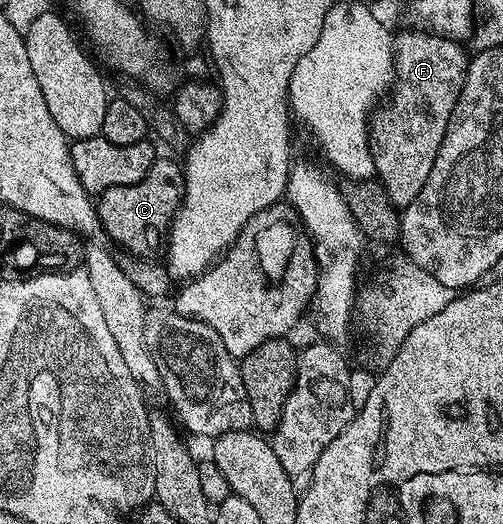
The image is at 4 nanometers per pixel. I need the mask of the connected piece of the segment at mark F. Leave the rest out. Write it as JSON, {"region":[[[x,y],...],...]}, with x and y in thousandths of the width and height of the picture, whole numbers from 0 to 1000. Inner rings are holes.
{"region":[[[819,52],[813,63],[785,73],[783,153],[767,191],[738,218],[732,286],[746,336],[789,395],[823,387],[823,380],[839,372],[847,342],[855,342],[863,303],[871,303],[895,219],[911,197],[930,141],[934,101],[922,90],[913,78],[873,71],[869,63],[835,52]]]}

